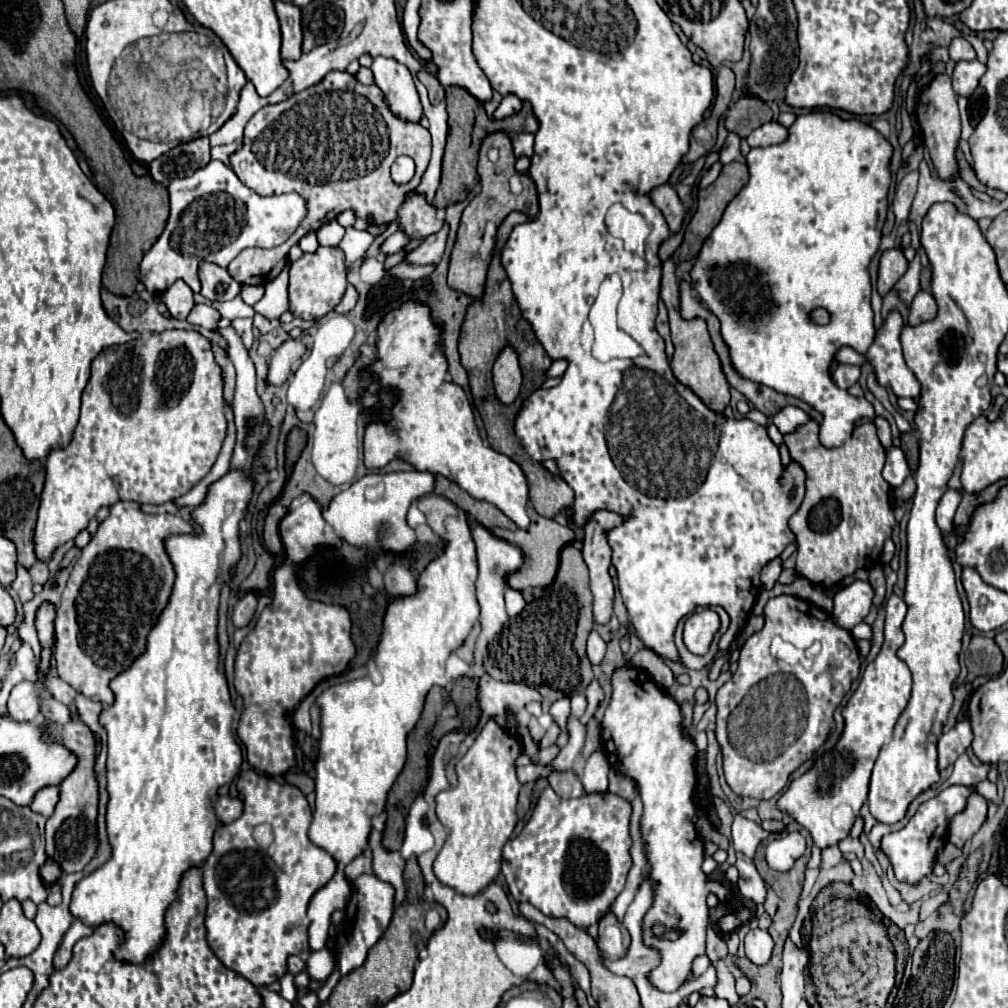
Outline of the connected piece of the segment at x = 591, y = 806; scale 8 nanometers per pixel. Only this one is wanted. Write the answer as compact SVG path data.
M545 789L523 831L505 843L501 873L515 903L531 903L543 915L567 917L573 925L587 929L595 925L623 891L627 873L633 865L629 835L631 803L613 793L589 793L579 799L561 799L553 789Z

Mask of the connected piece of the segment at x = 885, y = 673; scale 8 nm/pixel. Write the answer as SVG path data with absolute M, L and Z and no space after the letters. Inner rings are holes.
M889 597L885 603L885 613L885 643L879 655L865 667L859 689L843 707L845 731L835 751L819 757L813 769L795 779L779 799L779 809L793 815L793 819L811 833L813 843L821 849L837 845L843 837L849 835L853 821L867 799L873 763L881 747L893 735L893 727L911 697L911 673L897 657L897 649L905 641L901 625L907 613L907 605L901 597Z

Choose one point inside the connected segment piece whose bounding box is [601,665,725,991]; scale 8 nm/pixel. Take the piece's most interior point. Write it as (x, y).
(644, 722)

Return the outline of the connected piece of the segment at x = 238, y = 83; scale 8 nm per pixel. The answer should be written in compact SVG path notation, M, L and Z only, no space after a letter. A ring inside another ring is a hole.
M229 51L223 53L225 55L225 63L227 63L227 75L229 75L229 93L227 93L227 105L225 105L225 111L211 123L211 133L215 129L219 129L233 113L235 113L235 107L237 107L237 101L239 101L239 91L245 87L247 83L247 77L245 73L239 69L239 65L235 63L235 59L231 57Z

